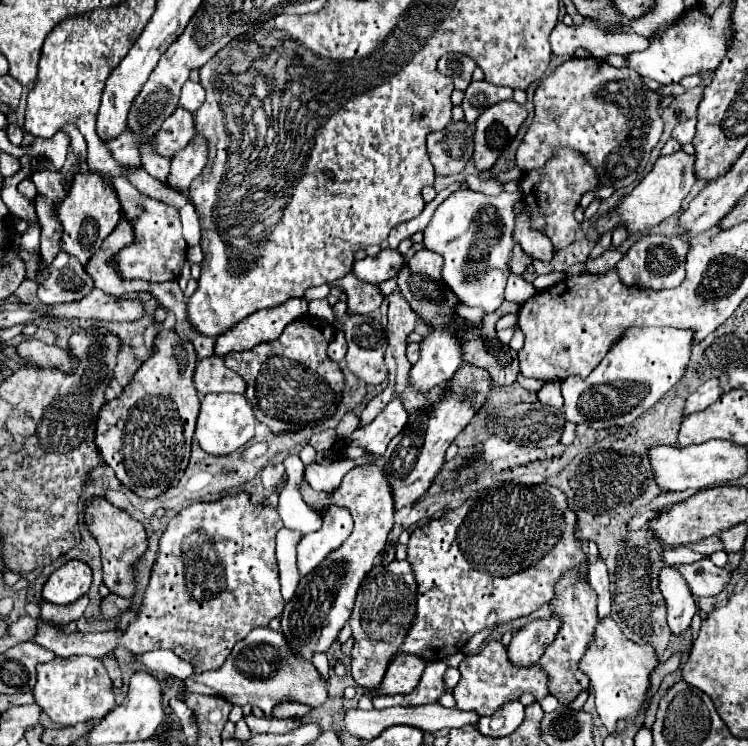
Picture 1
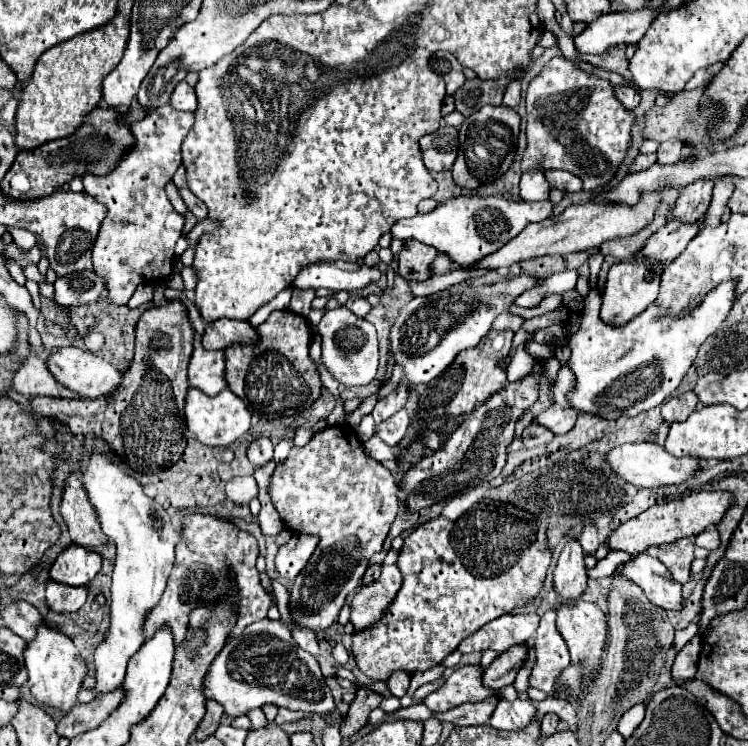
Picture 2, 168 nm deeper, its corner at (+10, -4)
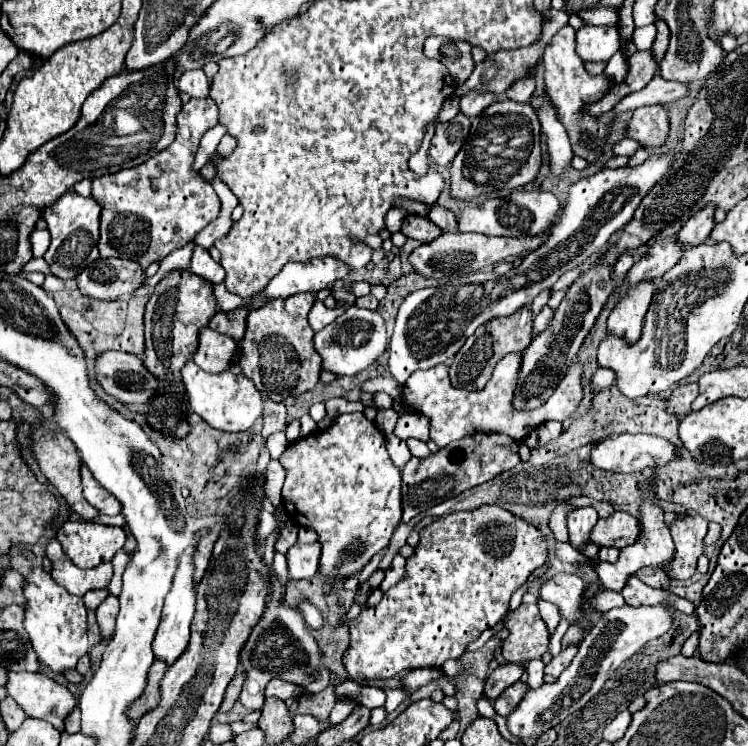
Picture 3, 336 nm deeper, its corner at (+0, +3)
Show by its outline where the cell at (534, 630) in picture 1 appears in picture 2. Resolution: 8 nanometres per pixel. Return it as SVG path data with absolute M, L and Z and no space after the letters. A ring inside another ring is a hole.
M526 647L510 649L510 653L502 653L500 657L496 657L496 661L492 661L492 665L482 675L484 687L500 691L502 687L512 685L524 659L526 659Z

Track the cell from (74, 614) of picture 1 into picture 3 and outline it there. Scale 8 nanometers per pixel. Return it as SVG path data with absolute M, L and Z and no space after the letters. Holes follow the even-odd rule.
M56 538L50 540L50 544L46 548L46 556L52 562L52 570L50 570L52 578L56 578L56 582L60 582L60 586L64 586L70 594L82 598L90 590L108 588L108 582L112 578L110 562L104 562L92 570L80 570L64 554L64 550Z

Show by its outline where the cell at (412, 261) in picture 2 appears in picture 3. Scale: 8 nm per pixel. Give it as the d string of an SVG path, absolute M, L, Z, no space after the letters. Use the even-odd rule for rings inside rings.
M410 214L404 220L402 234L406 234L412 240L418 240L418 242L432 242L432 240L436 240L442 234L442 230L434 222L430 222L428 218Z

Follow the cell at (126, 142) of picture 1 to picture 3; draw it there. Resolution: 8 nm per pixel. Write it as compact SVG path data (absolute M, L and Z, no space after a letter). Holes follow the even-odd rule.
M192 98L182 106L176 124L176 138L162 154L148 158L136 168L92 180L92 196L102 206L100 256L128 258L140 262L142 270L146 270L150 264L192 242L194 234L218 216L220 202L214 188L198 172L190 170L200 138L208 128L216 126L216 104L210 98Z

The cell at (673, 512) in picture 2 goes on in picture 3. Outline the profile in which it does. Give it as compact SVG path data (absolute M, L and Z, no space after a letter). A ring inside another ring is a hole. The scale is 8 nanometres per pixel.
M614 512L606 520L598 520L598 524L592 528L590 542L598 546L612 546L612 548L626 548L640 536L640 520L630 516L628 512Z

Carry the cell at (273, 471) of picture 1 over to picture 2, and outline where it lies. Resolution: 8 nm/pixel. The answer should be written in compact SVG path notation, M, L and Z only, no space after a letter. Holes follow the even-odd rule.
M258 437L248 447L248 459L254 467L260 467L272 459L272 451L274 451L272 439L270 437Z

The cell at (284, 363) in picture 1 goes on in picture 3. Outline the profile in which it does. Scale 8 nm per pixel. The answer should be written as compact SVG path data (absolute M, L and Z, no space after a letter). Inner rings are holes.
M294 294L292 298L276 298L268 302L264 308L248 314L246 334L238 342L238 366L244 372L244 376L252 380L260 392L264 392L264 398L272 398L274 402L284 402L288 396L300 396L304 392L314 390L316 384L320 382L322 362L320 354L316 354L316 348L312 346L314 332L306 320L312 304L314 304L312 294Z

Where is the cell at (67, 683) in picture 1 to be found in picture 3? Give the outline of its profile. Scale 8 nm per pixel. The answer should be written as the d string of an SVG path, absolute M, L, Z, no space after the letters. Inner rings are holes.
M40 568L32 570L24 584L24 594L28 600L24 628L30 636L34 652L40 662L46 664L52 672L64 674L66 670L76 668L78 660L88 652L88 636L86 636L86 606L82 598L68 594L60 584L52 580L52 576Z

